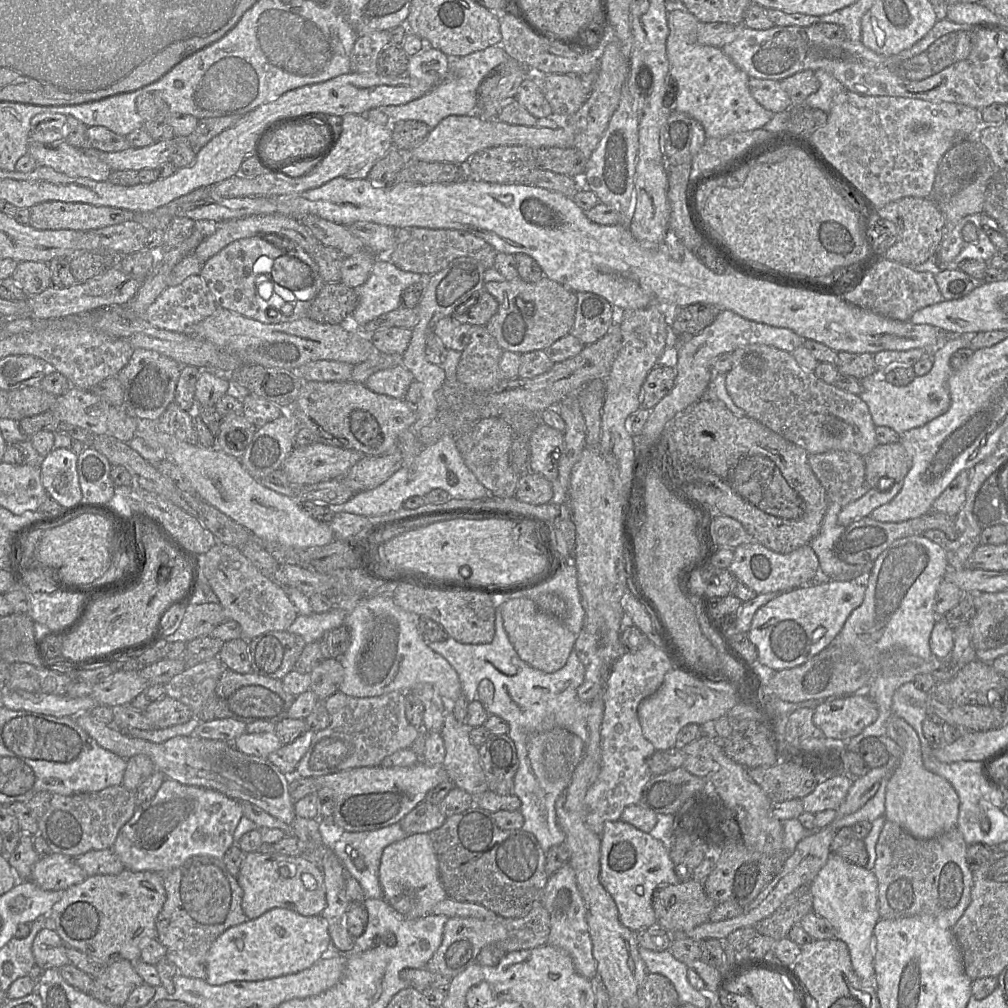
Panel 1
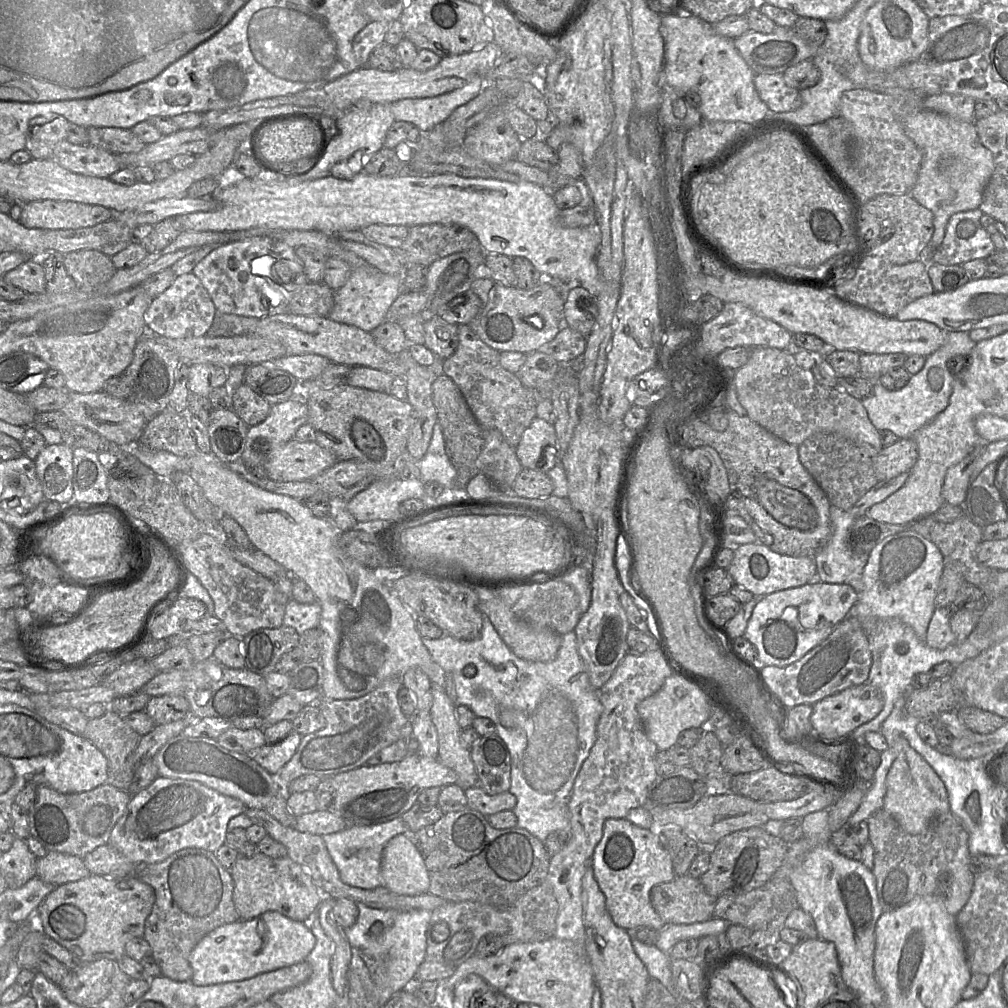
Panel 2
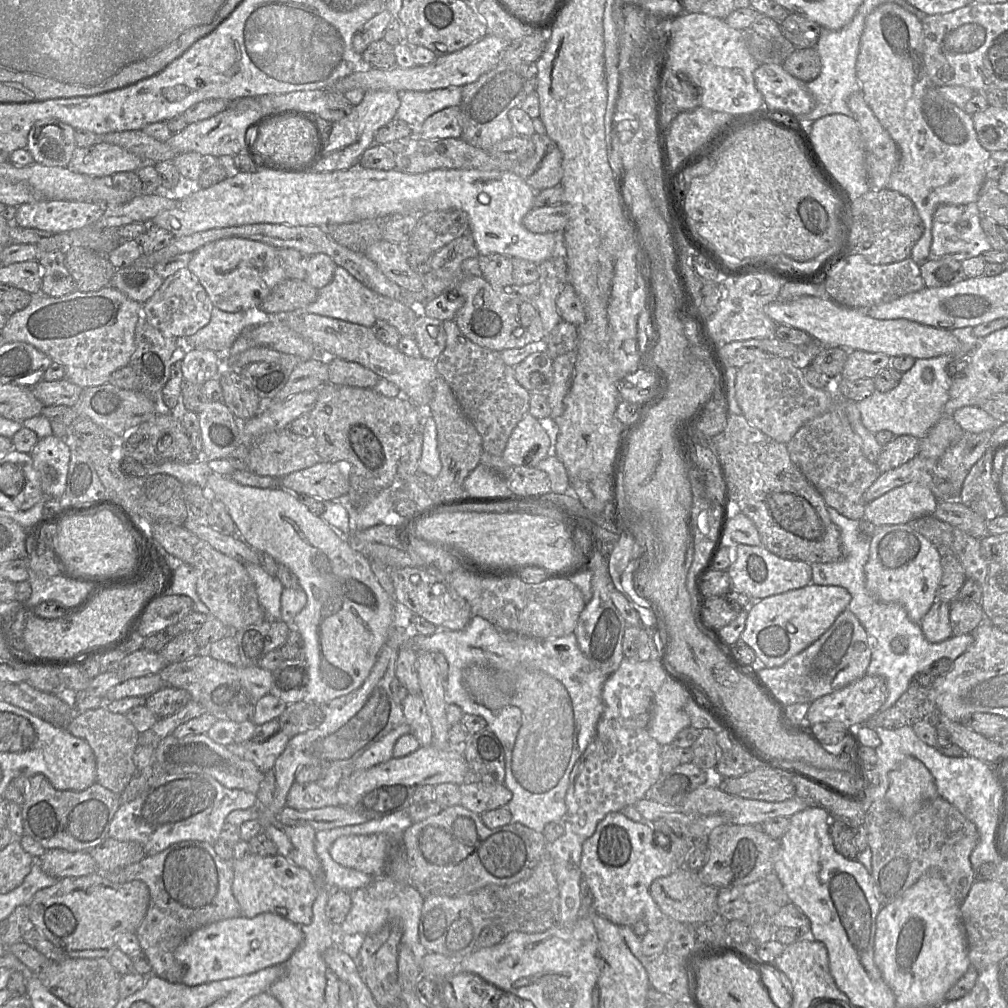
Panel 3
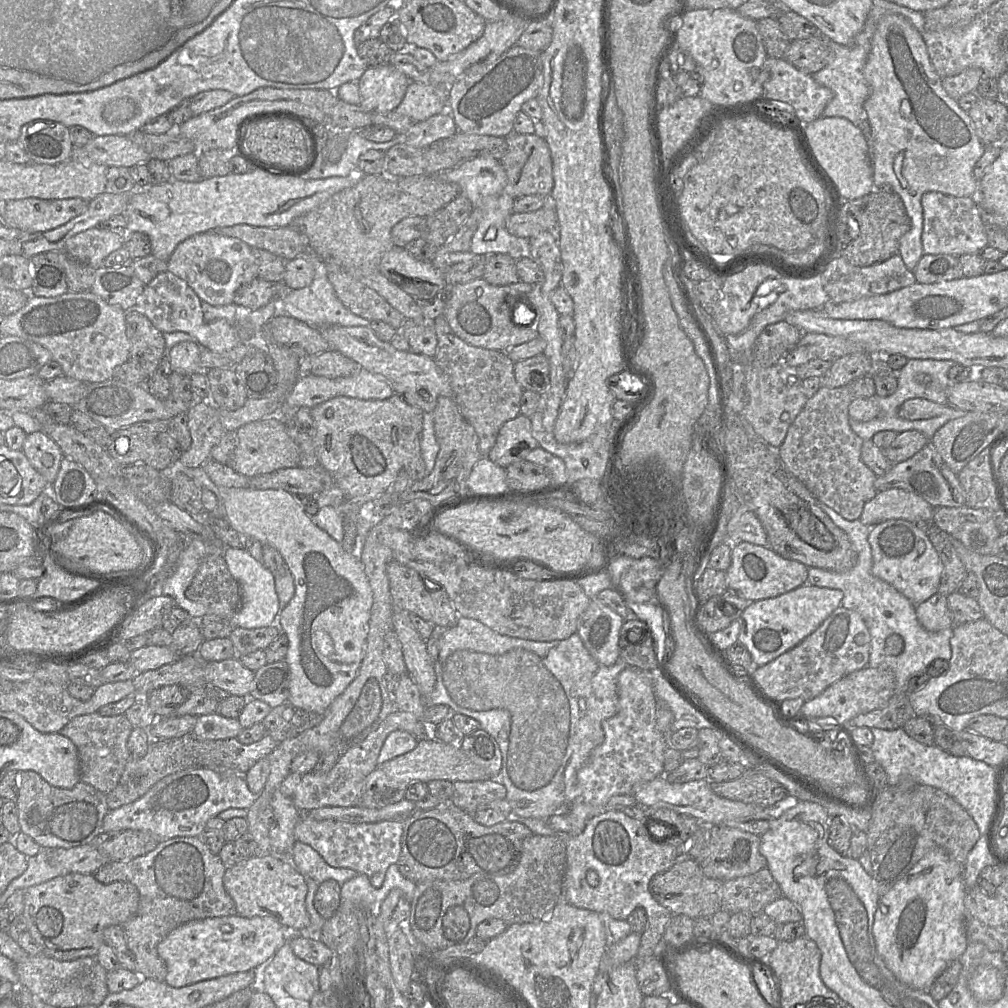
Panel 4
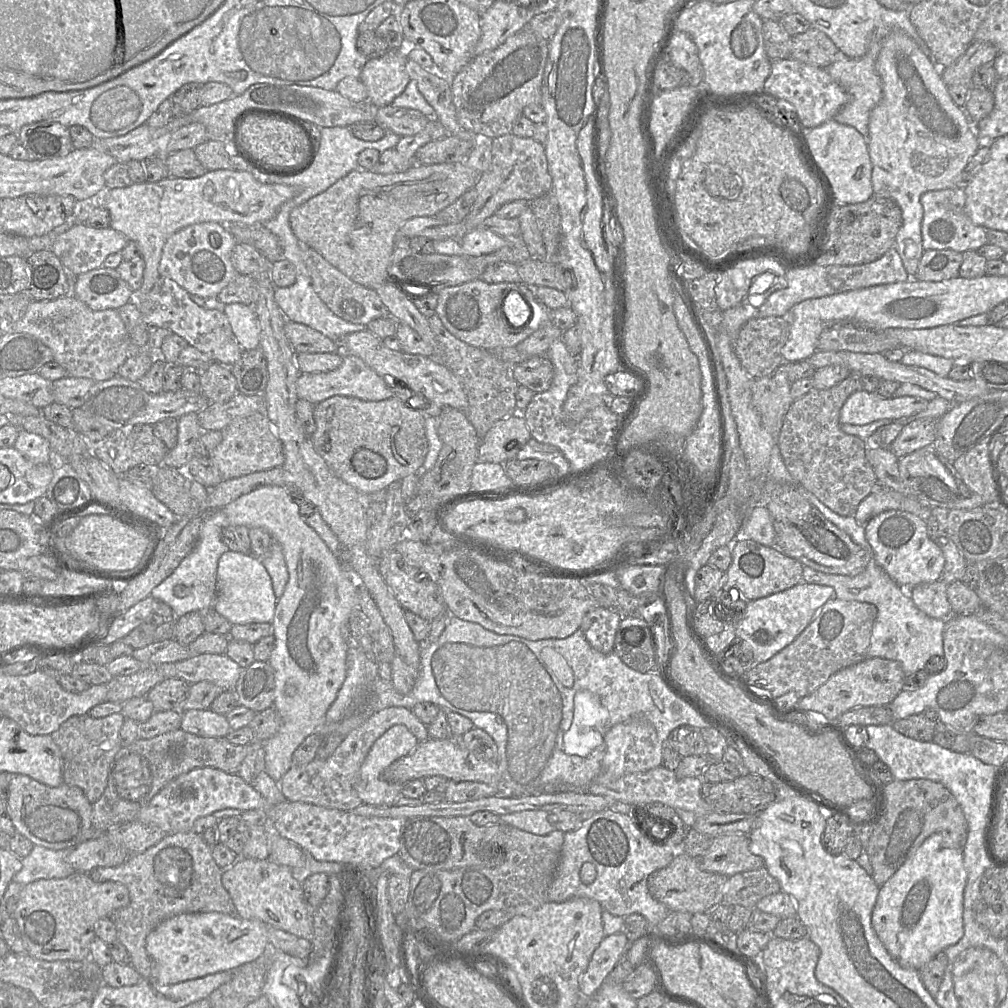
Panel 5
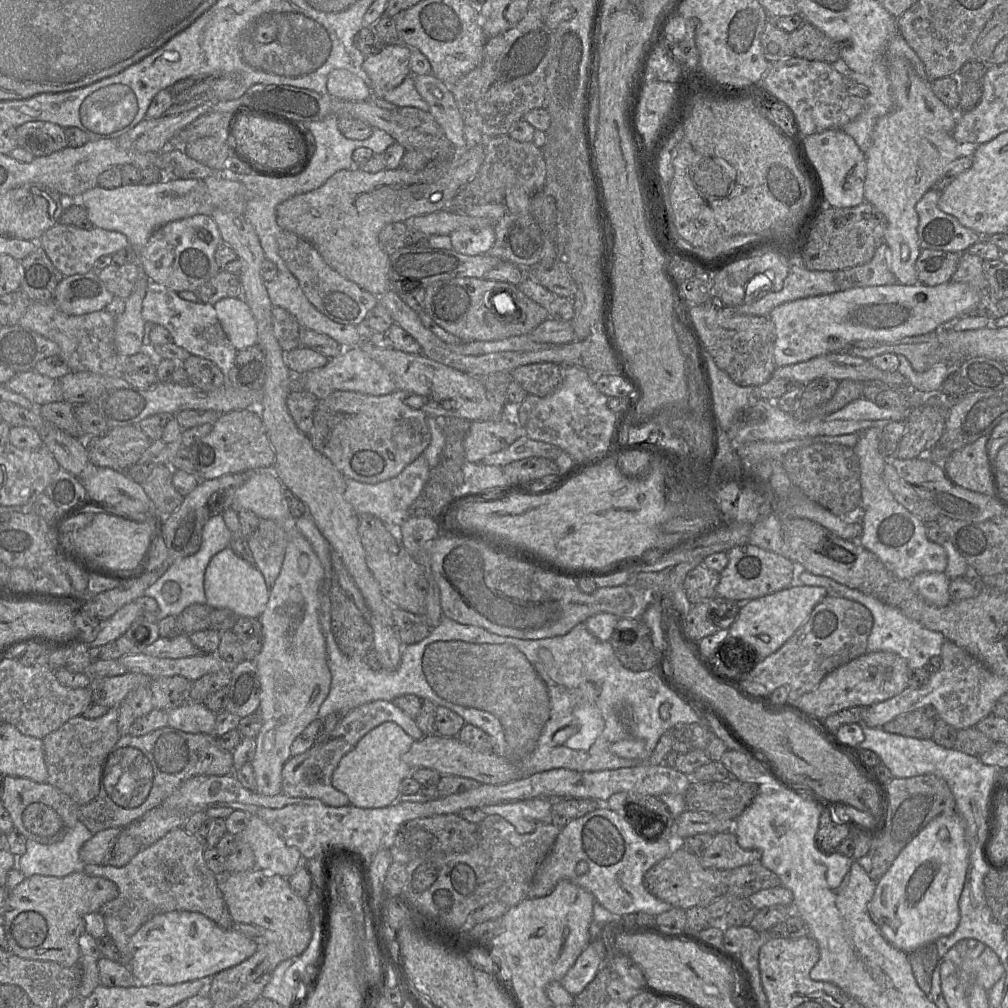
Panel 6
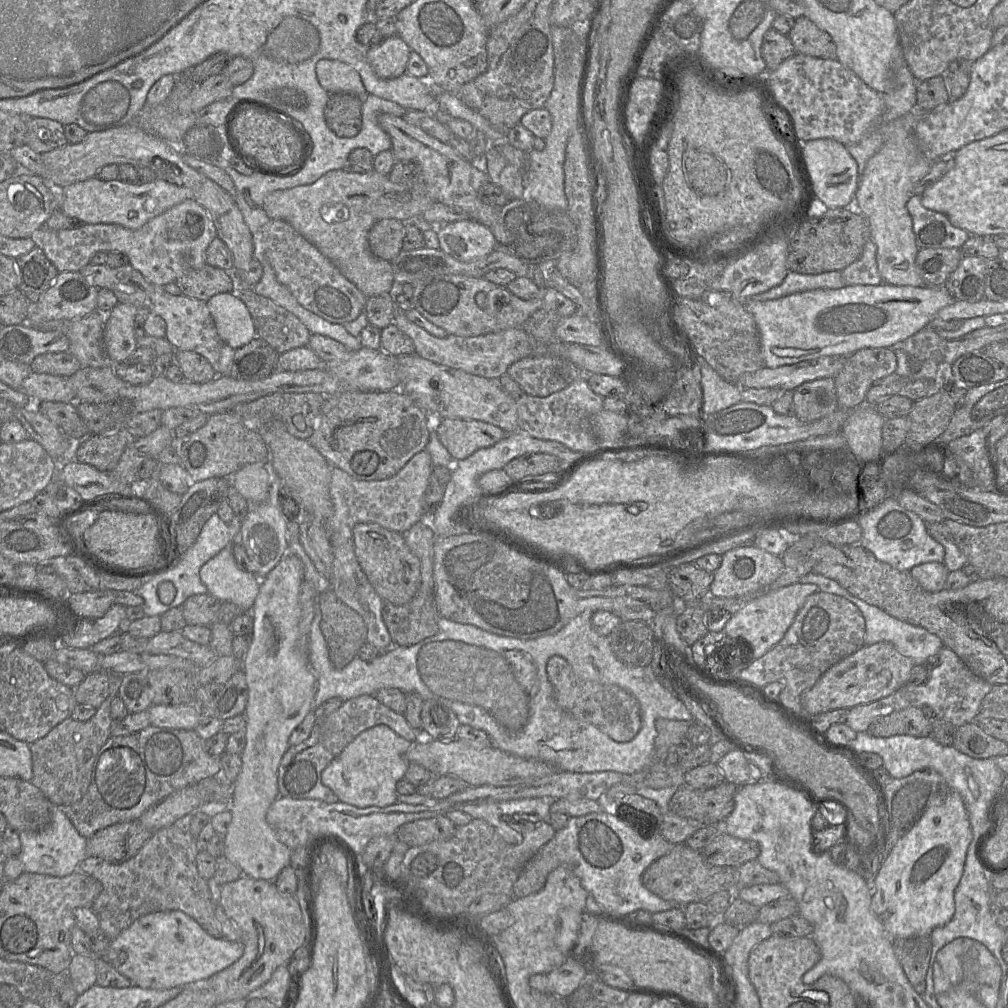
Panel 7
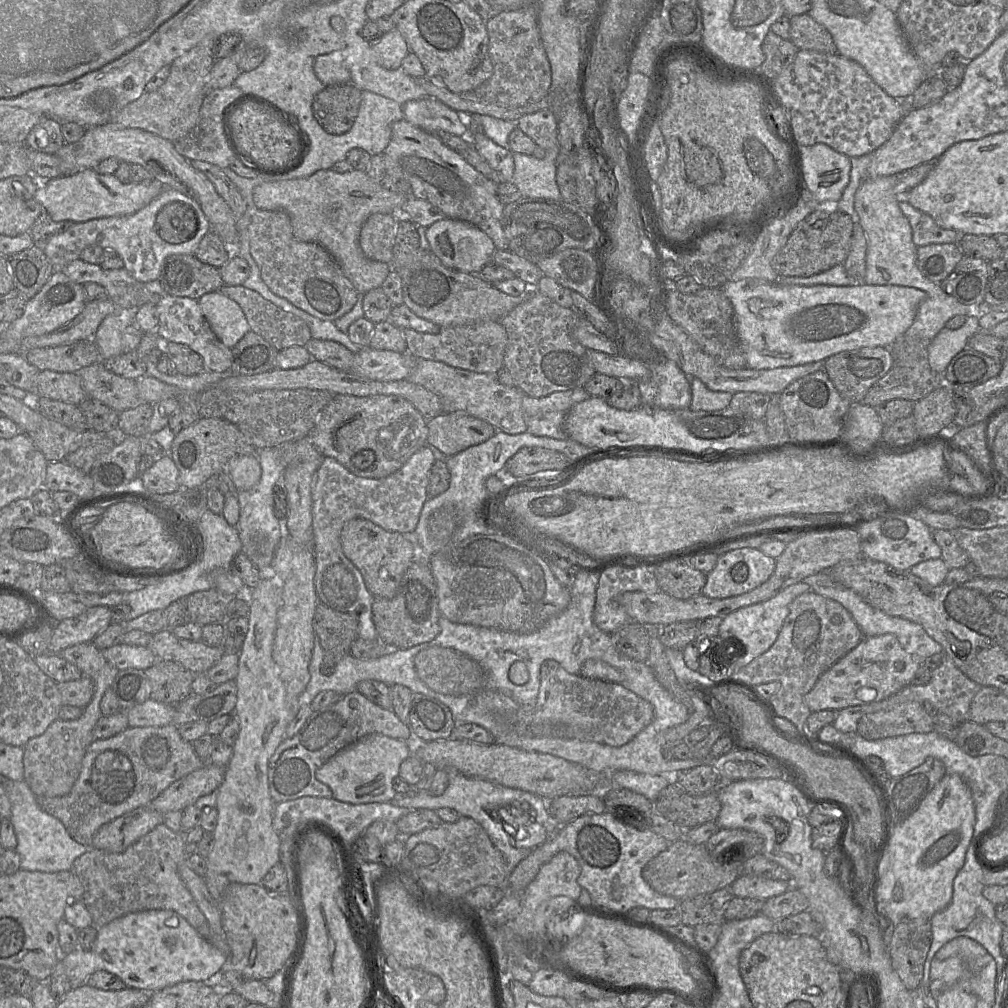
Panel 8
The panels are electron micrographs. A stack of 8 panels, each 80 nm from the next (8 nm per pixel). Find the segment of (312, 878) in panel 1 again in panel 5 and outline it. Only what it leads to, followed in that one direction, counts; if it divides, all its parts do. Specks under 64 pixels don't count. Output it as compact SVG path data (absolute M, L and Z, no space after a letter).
M239 858L232 866L223 869L222 884L240 918L258 920L272 928L312 940L313 916L305 904L301 877L289 867L268 859Z

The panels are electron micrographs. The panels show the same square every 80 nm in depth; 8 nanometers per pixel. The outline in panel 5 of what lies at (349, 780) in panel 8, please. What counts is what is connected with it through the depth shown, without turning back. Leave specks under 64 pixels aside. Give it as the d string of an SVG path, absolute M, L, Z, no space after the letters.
M403 725L392 726L375 741L361 766L356 782L356 790L363 804L389 806L402 796L403 785L387 782L382 774L393 762L412 752L418 742L418 739Z

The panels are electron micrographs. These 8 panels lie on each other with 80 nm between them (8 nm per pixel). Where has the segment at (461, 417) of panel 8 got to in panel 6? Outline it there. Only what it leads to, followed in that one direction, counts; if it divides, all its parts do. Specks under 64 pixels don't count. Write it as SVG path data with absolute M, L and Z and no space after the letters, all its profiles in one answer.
M506 419L472 421L463 443L466 461L481 463L486 456L508 448L522 435L525 430Z

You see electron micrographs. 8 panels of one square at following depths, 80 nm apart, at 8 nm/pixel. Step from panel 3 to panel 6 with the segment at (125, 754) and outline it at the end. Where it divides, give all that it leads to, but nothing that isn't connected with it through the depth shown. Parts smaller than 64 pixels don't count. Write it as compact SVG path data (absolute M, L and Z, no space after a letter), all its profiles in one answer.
M109 708L106 714L95 719L86 719L81 715L70 718L57 730L46 735L42 741L48 772L47 783L67 794L80 806L94 799L100 790L102 760L120 737L117 721L117 709Z

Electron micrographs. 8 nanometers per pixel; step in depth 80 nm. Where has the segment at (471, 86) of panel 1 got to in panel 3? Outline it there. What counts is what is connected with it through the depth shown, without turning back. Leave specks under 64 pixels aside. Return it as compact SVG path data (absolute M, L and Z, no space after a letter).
M449 86L431 91L405 91L400 93L400 107L395 119L405 121L419 135L419 130L428 117L445 108L458 106L462 87Z

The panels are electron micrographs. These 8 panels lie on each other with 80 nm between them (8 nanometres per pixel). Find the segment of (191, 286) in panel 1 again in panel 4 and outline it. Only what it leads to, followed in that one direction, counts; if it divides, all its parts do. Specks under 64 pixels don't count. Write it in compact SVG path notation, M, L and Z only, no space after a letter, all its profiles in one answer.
M169 271L159 273L144 288L134 309L146 316L163 333L185 332L204 349L226 352L241 343L241 331L225 319L205 321L202 300L181 278Z

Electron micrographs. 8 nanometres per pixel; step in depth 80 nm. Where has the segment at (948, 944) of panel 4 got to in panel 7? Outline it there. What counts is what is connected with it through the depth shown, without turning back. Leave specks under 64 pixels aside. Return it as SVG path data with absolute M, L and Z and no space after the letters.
M950 789L946 800L929 807L890 851L878 872L868 877L872 884L872 911L891 938L930 935L931 931L947 924L955 912L954 892L964 870L969 844L973 840L972 828L961 796Z

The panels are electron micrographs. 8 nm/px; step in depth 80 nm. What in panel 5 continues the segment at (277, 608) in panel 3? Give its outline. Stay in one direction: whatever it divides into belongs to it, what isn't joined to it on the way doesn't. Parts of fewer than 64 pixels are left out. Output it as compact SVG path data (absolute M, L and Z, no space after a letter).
M225 551L219 558L213 608L235 624L271 623L274 617L277 598L273 593L271 578L253 554Z

